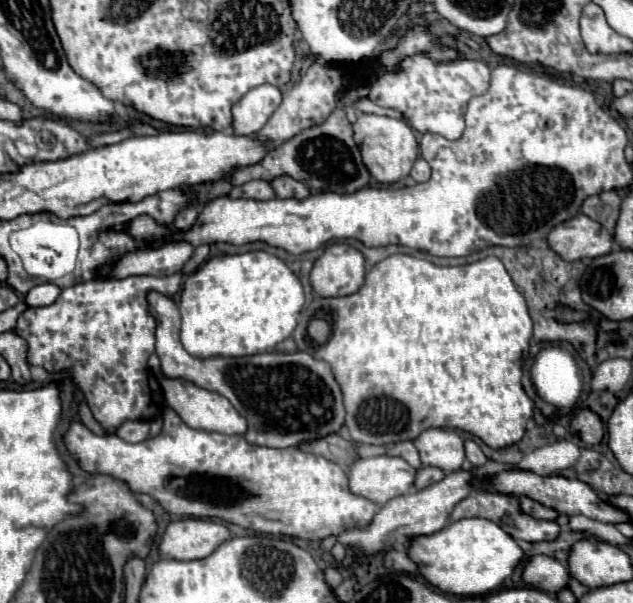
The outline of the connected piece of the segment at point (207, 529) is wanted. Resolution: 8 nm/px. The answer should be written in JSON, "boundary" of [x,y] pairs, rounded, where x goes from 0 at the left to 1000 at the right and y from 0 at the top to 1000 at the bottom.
{"boundary":[[[288,861],[262,874],[253,900],[253,917],[281,930],[322,927],[363,891],[363,877],[351,867],[322,861]]]}

